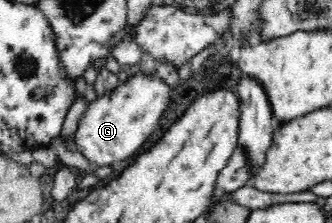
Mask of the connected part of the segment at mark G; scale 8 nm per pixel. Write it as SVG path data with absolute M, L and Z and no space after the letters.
M140 69L135 75L130 74L85 109L75 131L76 148L93 167L133 159L142 151L143 143L157 129L163 113L172 103L171 92L172 88L157 72L148 75Z

